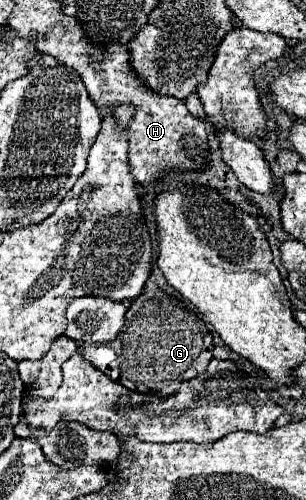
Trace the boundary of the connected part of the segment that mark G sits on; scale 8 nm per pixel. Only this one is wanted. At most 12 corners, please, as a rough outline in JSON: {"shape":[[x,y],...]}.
{"shape":[[159,289],[117,341],[81,355],[129,391],[169,397],[207,371],[213,339]]}

